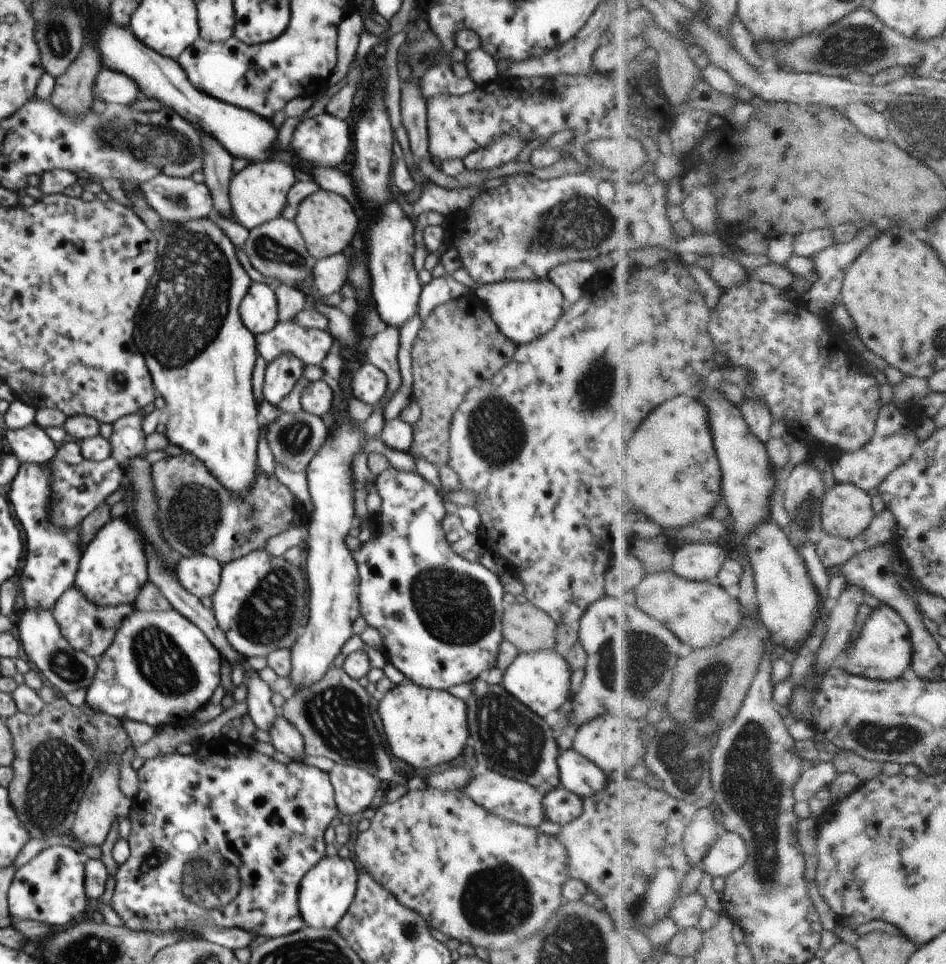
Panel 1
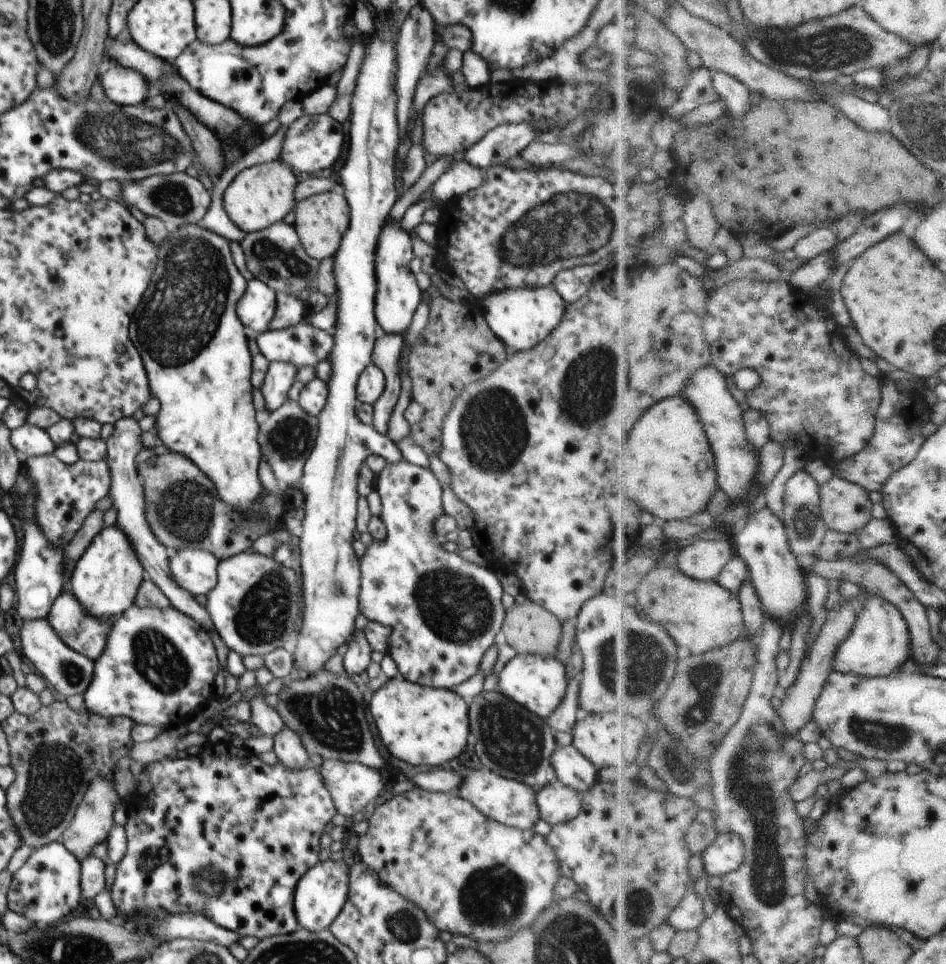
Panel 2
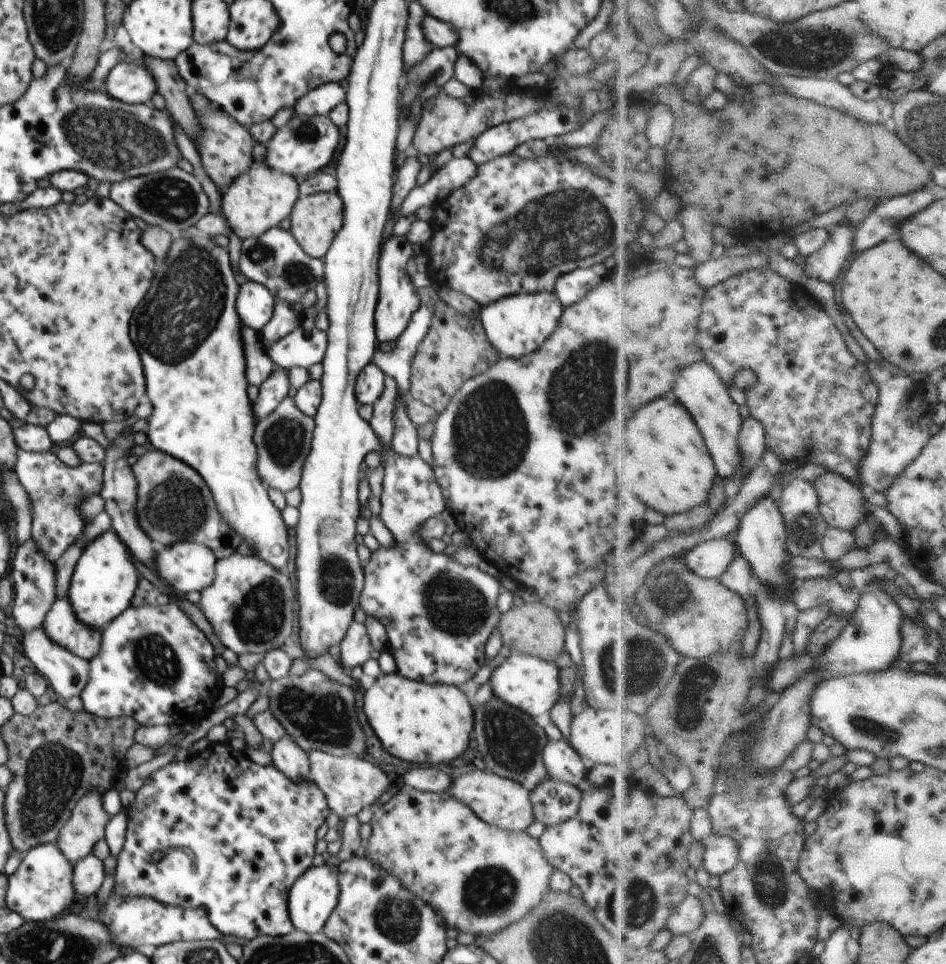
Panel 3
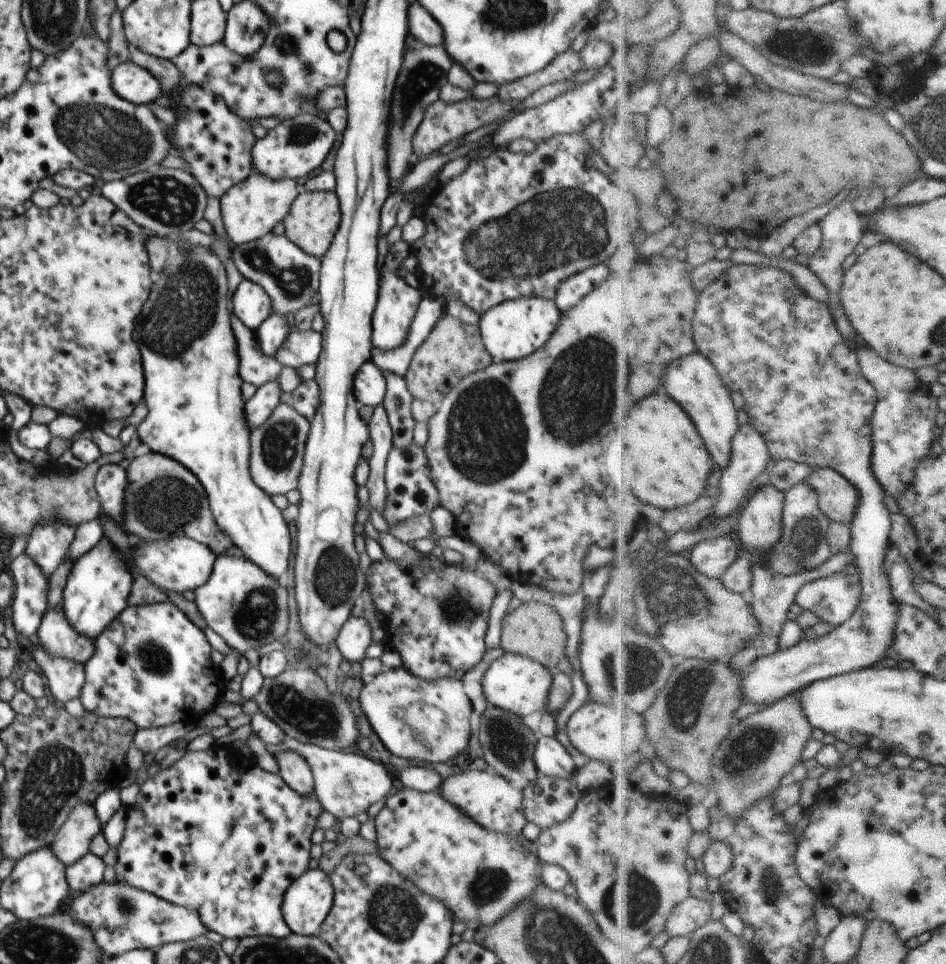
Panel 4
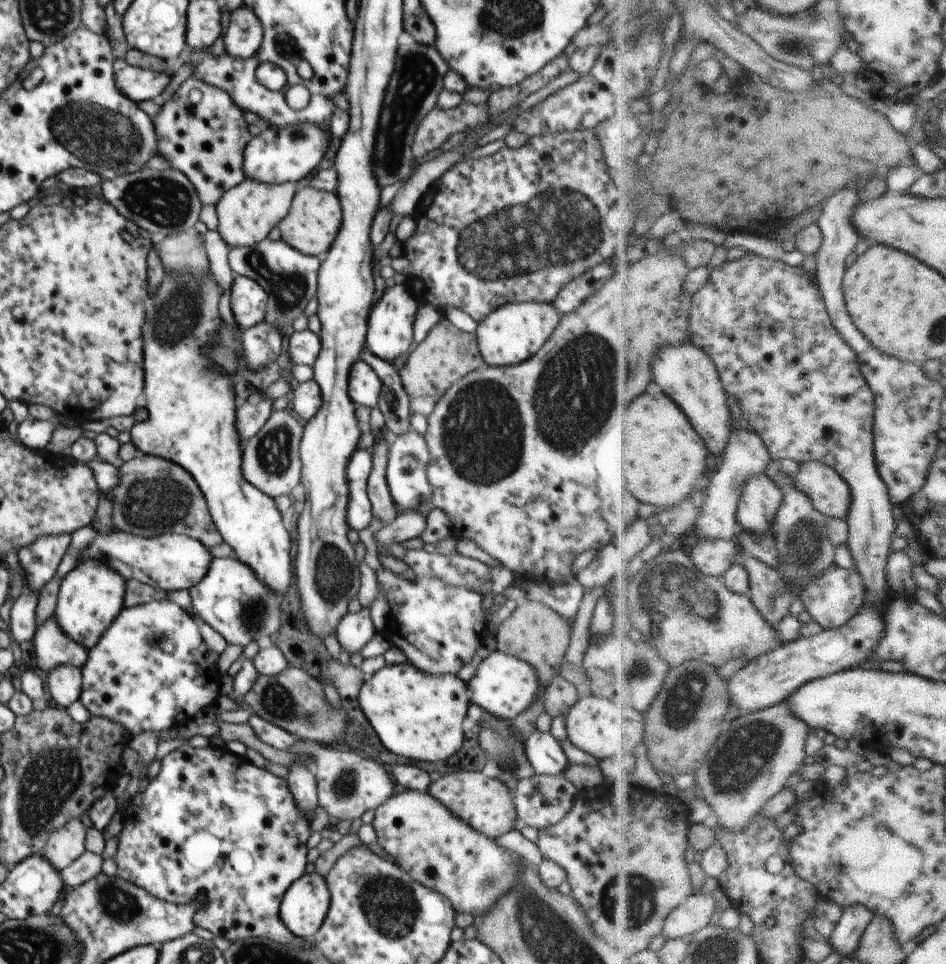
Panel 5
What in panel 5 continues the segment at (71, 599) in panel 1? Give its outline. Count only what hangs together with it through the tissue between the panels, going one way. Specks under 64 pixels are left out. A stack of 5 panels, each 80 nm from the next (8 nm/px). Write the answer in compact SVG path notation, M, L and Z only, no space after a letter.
M52 617L42 626L37 626L35 631L33 642L37 668L46 674L50 674L54 668L63 667L64 664L82 668L88 660L89 650L76 644L72 638L64 636L64 632L60 630L62 628L58 628L56 620Z

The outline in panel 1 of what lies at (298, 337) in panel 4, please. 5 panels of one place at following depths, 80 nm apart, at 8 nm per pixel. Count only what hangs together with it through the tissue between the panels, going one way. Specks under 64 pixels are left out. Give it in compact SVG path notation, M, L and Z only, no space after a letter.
M280 321L263 335L255 335L257 354L267 363L280 353L292 353L306 365L321 365L328 353L337 345L328 330L308 328L294 321Z

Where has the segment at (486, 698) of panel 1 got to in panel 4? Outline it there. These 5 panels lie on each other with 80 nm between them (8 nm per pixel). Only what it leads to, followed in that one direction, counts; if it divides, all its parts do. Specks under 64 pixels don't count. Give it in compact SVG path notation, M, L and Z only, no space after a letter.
M487 704L486 710L480 716L478 740L482 745L484 759L499 776L518 786L519 789L523 789L526 784L530 784L539 776L534 764L534 746L536 746L537 736L538 733L524 724L522 717L504 712L492 704Z

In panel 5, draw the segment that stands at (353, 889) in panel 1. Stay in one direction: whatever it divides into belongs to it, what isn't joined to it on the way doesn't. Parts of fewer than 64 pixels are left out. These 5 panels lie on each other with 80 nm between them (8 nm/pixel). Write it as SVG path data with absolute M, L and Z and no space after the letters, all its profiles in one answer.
M305 873L284 894L280 919L296 937L312 941L326 919L330 904L325 878L317 873Z

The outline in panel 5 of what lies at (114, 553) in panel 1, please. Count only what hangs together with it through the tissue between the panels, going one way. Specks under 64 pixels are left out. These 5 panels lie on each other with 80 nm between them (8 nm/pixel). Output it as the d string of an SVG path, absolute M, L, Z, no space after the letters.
M79 560L79 564L61 581L54 620L64 636L72 638L86 650L92 649L110 624L118 617L124 608L126 582L118 572L108 568L98 560Z

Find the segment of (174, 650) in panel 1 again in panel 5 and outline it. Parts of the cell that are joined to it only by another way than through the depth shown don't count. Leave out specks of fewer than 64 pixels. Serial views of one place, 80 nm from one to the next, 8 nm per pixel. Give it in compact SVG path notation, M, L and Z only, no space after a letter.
M168 598L165 600L154 600L153 602L134 607L124 607L120 614L118 614L118 617L110 624L107 631L104 632L104 635L98 640L96 646L88 652L88 660L86 660L86 663L81 668L82 689L79 702L82 702L82 705L88 710L90 715L104 718L110 722L116 722L116 724L122 724L132 736L138 736L142 732L158 733L188 724L195 718L196 714L198 715L198 713L205 712L213 707L215 700L218 698L220 688L218 682L213 683L206 673L208 664L204 656L206 656L208 646L204 644L204 640L200 636L198 623L199 621L192 618L186 610L182 610L180 606Z

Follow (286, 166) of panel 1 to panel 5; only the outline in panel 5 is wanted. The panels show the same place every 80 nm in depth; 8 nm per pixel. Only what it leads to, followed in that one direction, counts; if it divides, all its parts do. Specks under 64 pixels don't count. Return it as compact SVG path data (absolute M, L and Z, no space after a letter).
M245 180L228 190L216 204L218 233L228 247L254 247L268 238L271 230L288 214L296 195L296 183L264 184L258 180Z

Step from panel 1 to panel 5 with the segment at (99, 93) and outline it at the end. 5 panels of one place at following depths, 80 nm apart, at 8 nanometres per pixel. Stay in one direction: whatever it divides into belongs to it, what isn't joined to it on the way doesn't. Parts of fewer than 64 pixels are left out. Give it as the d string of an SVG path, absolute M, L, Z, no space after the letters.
M123 65L116 70L116 88L134 103L154 101L168 88L172 76L148 68Z

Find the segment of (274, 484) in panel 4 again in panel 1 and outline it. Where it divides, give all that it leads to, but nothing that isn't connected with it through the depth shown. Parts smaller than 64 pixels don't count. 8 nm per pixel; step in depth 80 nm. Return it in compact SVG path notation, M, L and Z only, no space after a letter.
M304 410L296 414L281 412L276 422L267 424L267 440L276 461L280 461L290 470L307 470L307 466L320 447L326 442L329 428L319 416L307 413Z

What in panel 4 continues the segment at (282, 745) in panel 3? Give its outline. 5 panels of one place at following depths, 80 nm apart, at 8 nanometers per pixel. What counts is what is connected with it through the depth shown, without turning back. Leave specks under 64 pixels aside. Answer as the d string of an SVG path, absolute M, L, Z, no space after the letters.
M286 750L276 754L275 759L280 767L279 776L286 782L287 786L290 786L292 790L304 798L315 794L312 770L300 754Z

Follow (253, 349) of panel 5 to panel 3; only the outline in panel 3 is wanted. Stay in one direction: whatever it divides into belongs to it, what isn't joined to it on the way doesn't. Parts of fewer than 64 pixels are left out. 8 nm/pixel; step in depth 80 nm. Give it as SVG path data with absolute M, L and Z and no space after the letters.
M275 300L272 318L260 332L261 341L266 349L301 325L300 313L299 310L294 311L293 306L290 306L288 302Z

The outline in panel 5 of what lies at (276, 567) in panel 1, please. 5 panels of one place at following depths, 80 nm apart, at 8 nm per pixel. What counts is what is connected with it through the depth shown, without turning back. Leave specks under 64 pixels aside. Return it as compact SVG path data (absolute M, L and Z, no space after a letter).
M235 556L213 558L206 576L189 589L192 607L199 621L207 623L228 645L245 647L250 642L270 638L280 630L280 598L266 584L260 584L252 570Z

